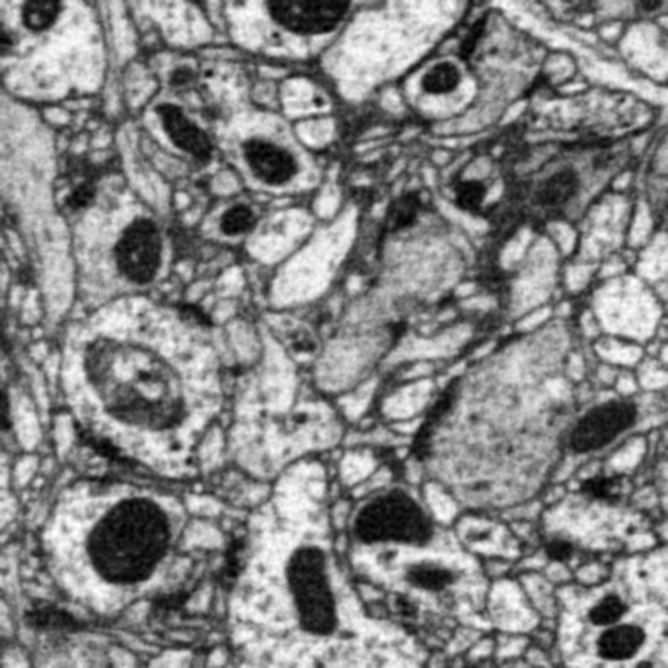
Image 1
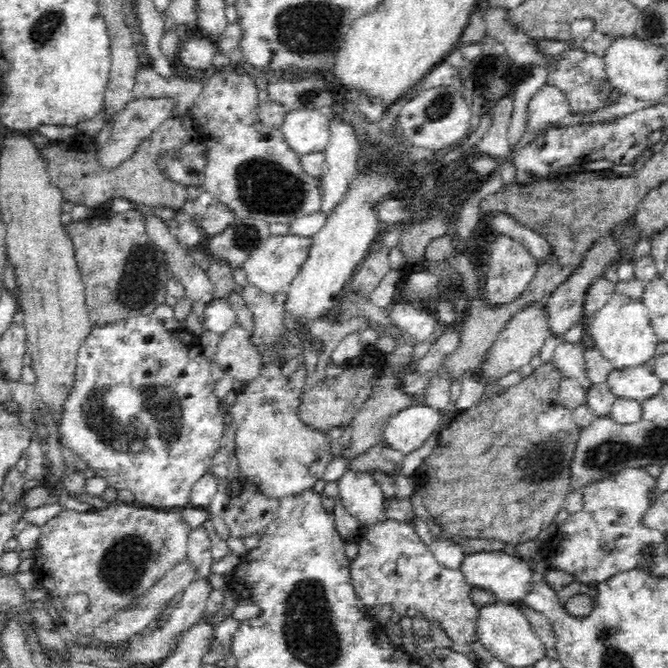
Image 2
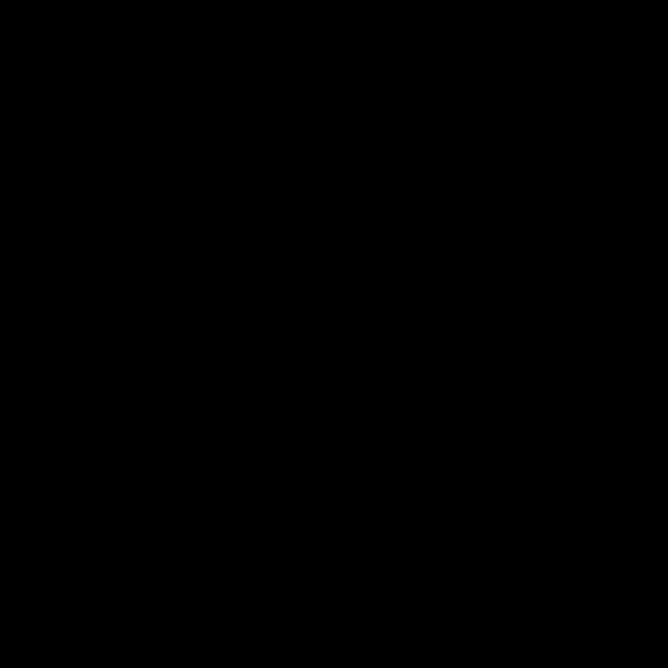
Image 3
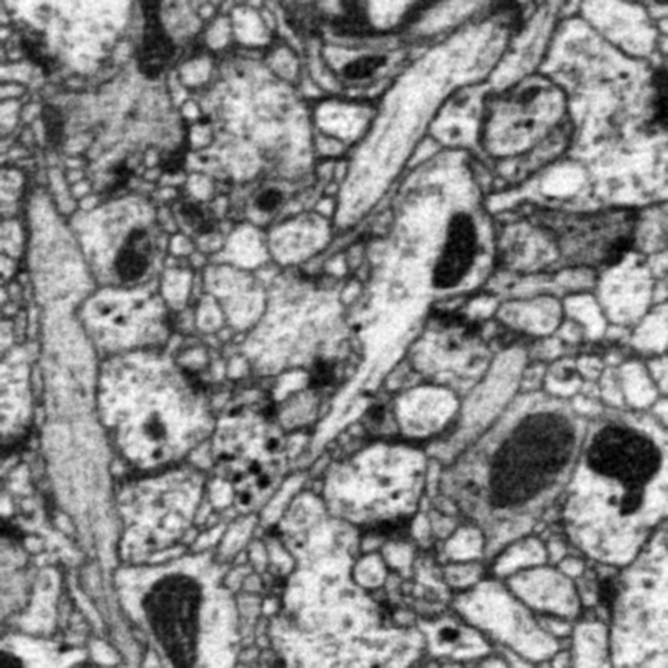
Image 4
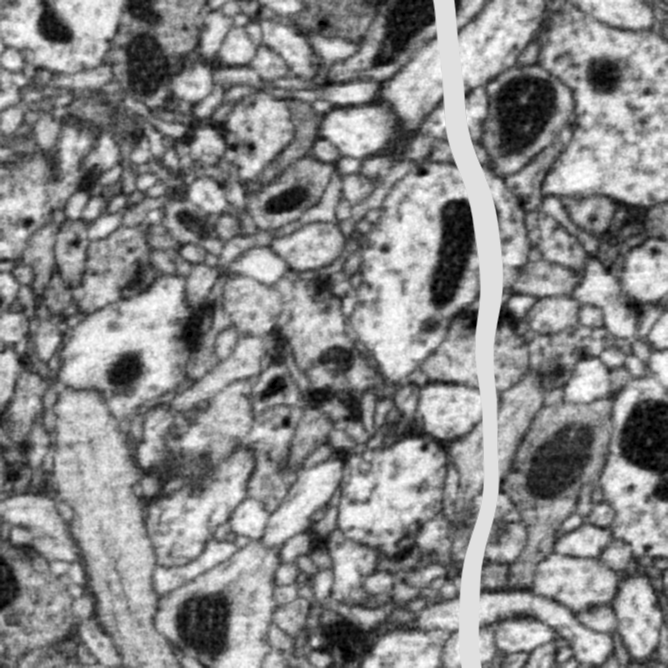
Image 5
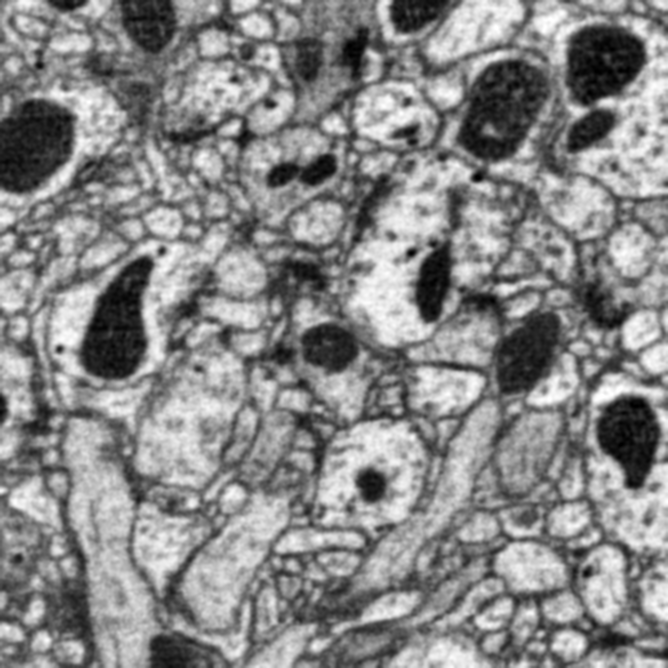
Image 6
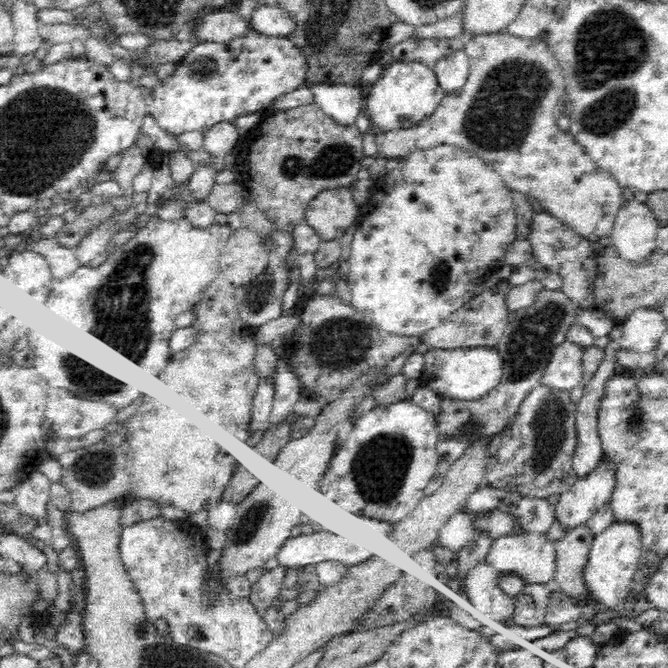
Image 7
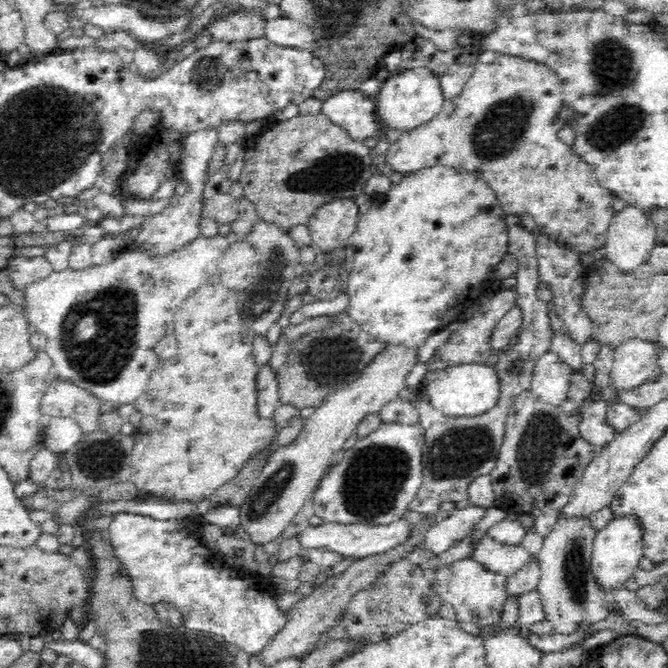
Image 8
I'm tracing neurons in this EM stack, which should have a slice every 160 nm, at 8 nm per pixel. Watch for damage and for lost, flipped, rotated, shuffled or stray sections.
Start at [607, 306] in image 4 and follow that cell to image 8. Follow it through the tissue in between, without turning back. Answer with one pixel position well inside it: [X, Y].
[631, 238]

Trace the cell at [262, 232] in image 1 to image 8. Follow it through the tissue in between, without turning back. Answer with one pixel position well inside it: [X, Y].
[331, 227]

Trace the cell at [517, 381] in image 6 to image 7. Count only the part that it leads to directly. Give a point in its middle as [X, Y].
[526, 347]

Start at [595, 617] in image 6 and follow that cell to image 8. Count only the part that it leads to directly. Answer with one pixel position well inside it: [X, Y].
[619, 546]

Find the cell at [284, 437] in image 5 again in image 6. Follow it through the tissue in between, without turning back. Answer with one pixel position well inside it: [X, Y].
[263, 387]

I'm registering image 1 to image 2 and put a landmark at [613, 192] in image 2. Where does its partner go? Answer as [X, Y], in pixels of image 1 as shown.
[615, 163]

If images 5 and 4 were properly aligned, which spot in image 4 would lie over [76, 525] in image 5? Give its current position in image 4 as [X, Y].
[57, 502]

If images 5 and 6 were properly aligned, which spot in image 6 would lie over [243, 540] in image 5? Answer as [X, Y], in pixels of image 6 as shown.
[226, 514]

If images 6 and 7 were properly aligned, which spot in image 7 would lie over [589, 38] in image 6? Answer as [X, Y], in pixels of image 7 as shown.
[596, 27]

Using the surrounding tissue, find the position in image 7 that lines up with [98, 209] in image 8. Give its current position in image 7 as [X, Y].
[100, 206]

